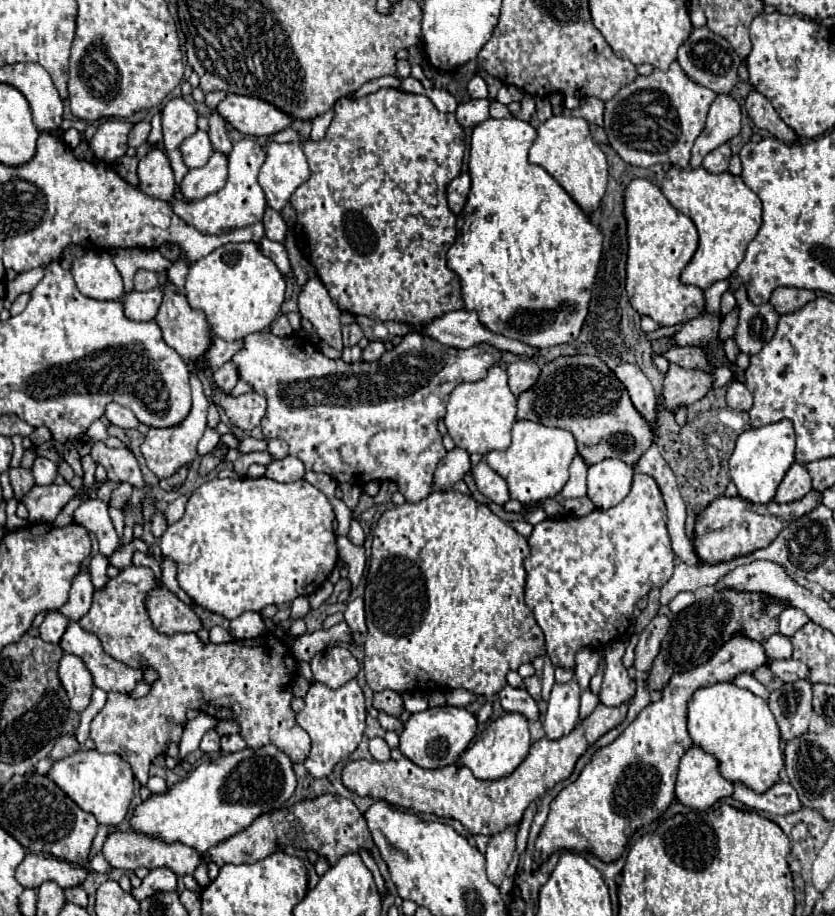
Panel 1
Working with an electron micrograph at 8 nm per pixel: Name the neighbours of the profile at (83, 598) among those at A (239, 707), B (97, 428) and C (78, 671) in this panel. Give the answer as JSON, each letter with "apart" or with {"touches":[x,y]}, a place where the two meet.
{"A":{"touches":[90,606]},"B":"apart","C":"apart"}

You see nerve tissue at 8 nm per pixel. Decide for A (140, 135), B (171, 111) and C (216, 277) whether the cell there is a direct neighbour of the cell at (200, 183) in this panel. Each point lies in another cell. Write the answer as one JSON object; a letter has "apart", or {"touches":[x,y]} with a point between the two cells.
{"A":"apart","B":{"touches":[183,177]},"C":"apart"}

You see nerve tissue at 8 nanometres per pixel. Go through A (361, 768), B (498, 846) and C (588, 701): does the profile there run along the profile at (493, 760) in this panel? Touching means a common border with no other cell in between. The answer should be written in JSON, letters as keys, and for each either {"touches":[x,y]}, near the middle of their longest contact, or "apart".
{"A":{"touches":[500,777]},"B":"apart","C":"apart"}

